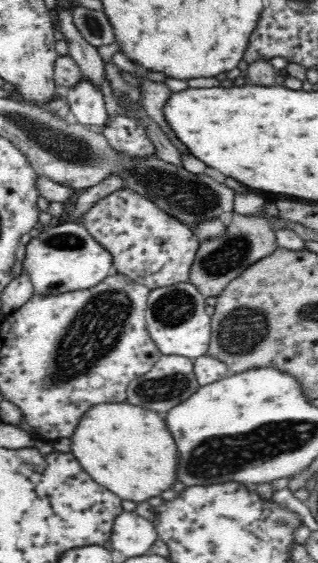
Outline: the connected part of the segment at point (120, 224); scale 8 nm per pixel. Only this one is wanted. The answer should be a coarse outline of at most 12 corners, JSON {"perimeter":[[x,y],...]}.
{"perimeter":[[119,188],[80,222],[150,291],[188,282],[201,241]]}

